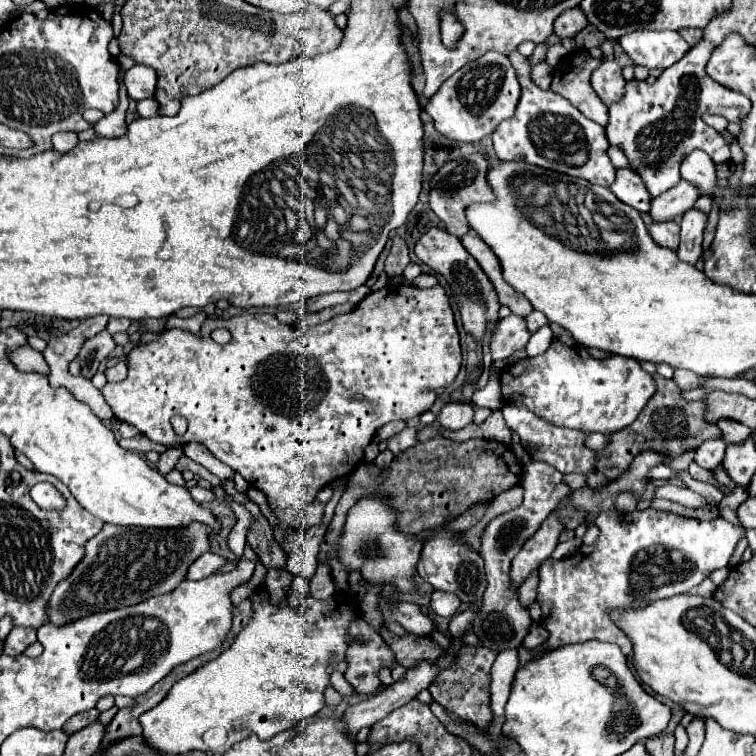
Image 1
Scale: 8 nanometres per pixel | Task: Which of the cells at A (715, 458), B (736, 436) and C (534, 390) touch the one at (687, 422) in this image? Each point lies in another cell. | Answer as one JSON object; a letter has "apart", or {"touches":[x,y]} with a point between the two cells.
{"A":{"touches":[706,440]},"B":{"touches":[720,430]},"C":{"touches":[641,409]}}

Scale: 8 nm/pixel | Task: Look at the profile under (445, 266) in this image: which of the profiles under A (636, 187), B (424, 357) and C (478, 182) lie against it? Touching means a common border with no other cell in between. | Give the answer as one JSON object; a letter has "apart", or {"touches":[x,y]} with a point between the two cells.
{"A":"apart","B":{"touches":[446,288]},"C":{"touches":[450,232]}}

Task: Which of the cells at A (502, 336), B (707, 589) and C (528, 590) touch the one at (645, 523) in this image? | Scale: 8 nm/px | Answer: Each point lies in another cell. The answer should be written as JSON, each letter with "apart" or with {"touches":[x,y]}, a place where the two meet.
{"A":"apart","B":{"touches":[698,584]},"C":{"touches":[538,583]}}

